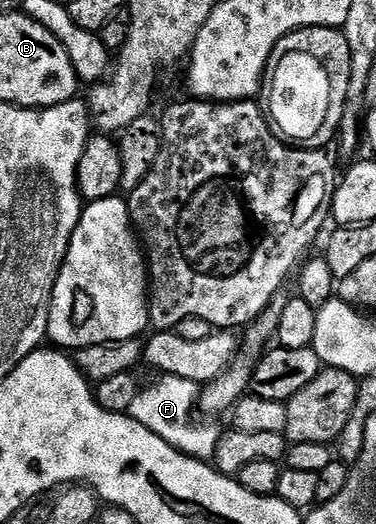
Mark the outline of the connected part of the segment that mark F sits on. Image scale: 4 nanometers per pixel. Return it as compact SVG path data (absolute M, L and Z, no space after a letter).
M163 375L152 387L144 386L140 390L137 401L133 401L129 414L132 419L145 425L145 429L157 433L157 437L161 437L161 441L165 441L173 449L194 459L211 461L215 458L215 450L221 431L220 428L217 429L211 424L214 422L198 423L195 420L200 394L200 384L185 381L185 377Z

